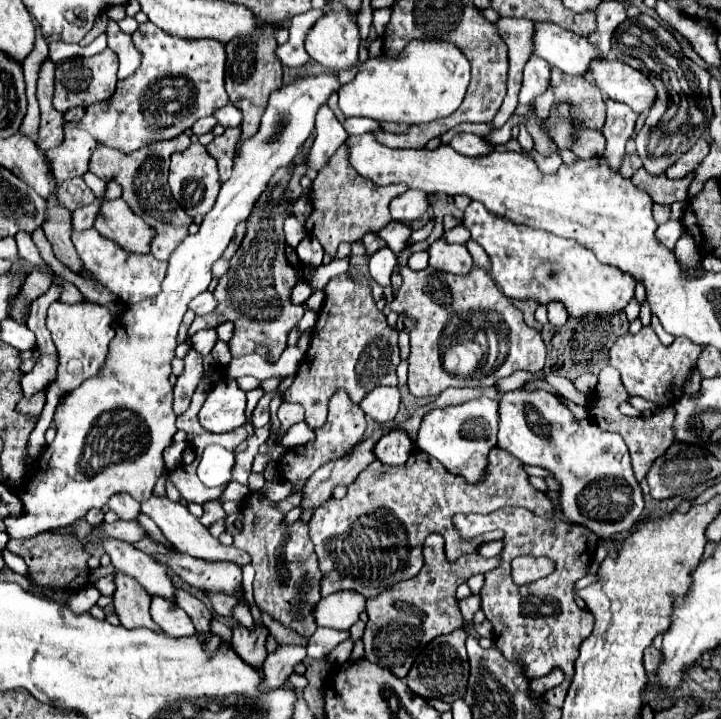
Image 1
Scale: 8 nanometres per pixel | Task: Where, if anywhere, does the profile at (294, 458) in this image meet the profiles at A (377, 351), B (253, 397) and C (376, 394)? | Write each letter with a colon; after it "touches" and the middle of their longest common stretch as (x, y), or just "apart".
A: touches (328, 400)
B: apart
C: touches (361, 410)

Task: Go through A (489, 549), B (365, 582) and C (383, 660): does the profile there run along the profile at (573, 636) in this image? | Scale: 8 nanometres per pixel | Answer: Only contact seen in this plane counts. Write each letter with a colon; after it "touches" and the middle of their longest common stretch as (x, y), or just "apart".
A: touches (502, 547)
B: touches (492, 512)
C: touches (495, 567)

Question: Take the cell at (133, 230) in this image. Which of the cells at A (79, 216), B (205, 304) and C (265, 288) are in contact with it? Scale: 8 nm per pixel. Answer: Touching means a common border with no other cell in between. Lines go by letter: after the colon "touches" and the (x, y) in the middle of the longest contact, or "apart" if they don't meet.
A: touches (96, 214)
B: apart
C: apart

